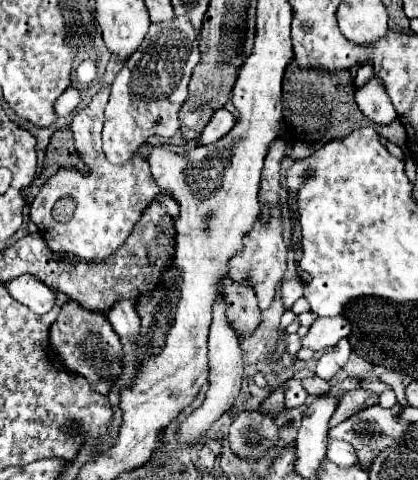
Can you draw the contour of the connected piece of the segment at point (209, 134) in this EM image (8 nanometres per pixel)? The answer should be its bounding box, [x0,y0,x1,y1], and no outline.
[199,109,235,145]

